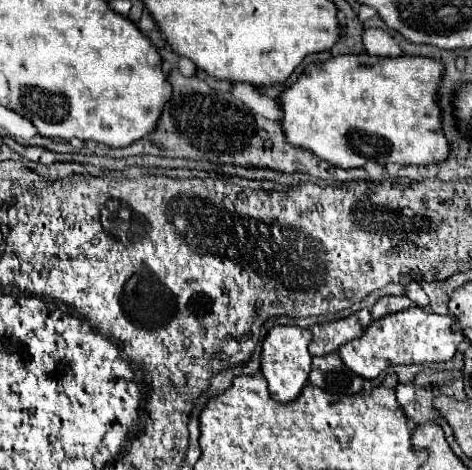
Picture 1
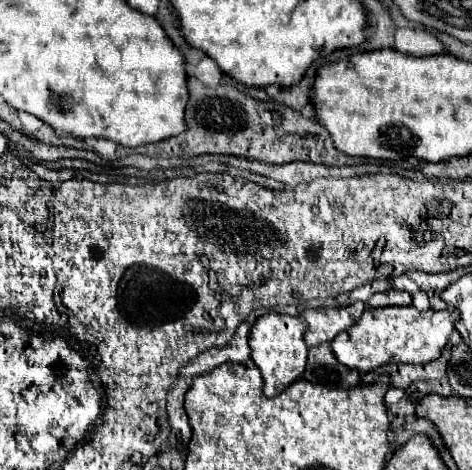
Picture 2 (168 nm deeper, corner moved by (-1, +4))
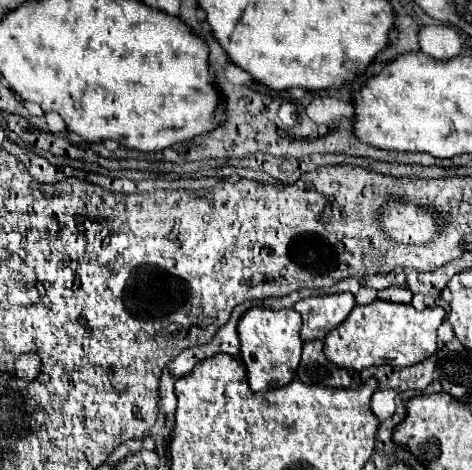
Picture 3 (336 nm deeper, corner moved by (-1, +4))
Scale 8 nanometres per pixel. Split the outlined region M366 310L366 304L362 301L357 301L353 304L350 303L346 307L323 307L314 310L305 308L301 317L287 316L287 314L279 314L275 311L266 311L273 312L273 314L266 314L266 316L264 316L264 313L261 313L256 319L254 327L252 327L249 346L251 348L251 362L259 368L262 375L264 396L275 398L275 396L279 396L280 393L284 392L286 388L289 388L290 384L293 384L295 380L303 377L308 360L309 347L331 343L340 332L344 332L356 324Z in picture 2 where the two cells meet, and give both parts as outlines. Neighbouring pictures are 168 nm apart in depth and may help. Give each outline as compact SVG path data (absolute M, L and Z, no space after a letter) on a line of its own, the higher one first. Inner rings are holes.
M362 301L346 307L307 309L302 311L301 318L307 323L304 342L307 347L331 343L340 332L351 328L367 310Z
M275 311L266 312L273 314L259 315L250 333L249 346L251 362L259 368L262 375L264 396L275 398L295 380L303 377L309 354L309 347L304 342L307 323L301 317L287 316Z

